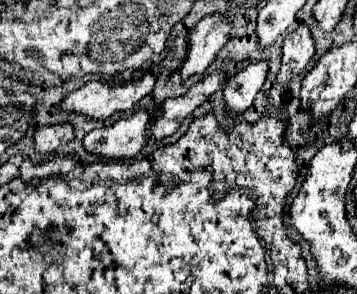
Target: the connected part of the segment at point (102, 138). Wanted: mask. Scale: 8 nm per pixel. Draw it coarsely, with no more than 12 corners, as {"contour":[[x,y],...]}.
{"contour":[[139,109],[87,133],[81,147],[97,157],[129,159],[145,145],[151,117]]}

